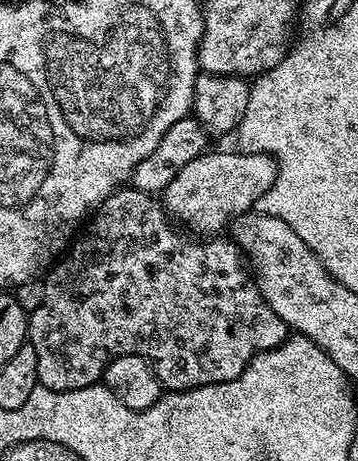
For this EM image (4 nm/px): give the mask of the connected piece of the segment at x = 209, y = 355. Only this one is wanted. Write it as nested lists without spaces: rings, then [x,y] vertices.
[[[120,187],[99,204],[62,260],[46,274],[45,299],[29,314],[29,343],[37,351],[42,388],[68,393],[94,385],[108,363],[121,355],[147,358],[160,386],[167,391],[227,383],[245,371],[252,357],[276,349],[288,339],[289,326],[263,298],[234,241],[215,235],[204,245],[190,245],[175,234],[174,227],[165,216],[164,206],[152,194],[134,187]]]

